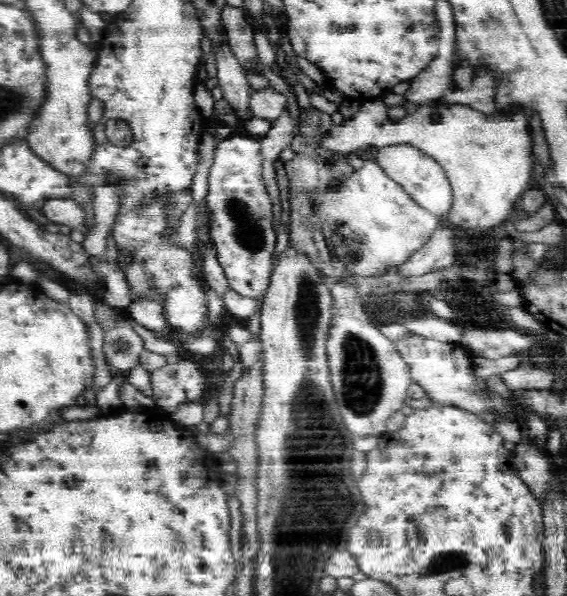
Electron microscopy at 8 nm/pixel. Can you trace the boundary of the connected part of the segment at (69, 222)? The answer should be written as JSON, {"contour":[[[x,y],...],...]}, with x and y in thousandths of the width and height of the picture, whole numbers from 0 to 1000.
{"contour":[[[85,334],[71,351],[71,361],[78,366],[76,378],[115,378],[125,384],[141,384],[150,357],[139,341],[118,337],[118,334]]]}

